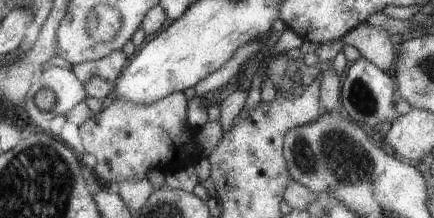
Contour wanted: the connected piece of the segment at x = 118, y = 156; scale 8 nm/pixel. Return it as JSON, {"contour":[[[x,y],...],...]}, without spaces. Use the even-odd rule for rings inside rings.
{"contour":[[[175,91],[148,105],[136,105],[129,101],[113,99],[108,106],[92,114],[78,126],[83,153],[95,156],[95,168],[91,174],[106,183],[121,182],[125,179],[139,180],[145,177],[147,168],[156,168],[162,173],[175,170],[179,166],[192,163],[200,158],[198,150],[197,128],[191,128],[186,121],[187,102],[181,91]]]}

